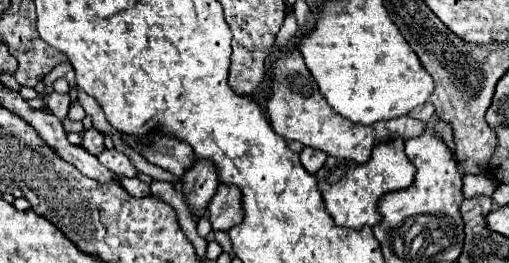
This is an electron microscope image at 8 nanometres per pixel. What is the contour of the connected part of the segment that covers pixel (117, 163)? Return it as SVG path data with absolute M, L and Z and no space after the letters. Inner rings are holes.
M105 149L103 153L97 155L97 159L99 159L99 163L103 163L107 169L111 169L117 175L125 175L125 177L135 177L137 175L137 169L129 161L129 157L119 153L119 151L115 151L115 149L113 151Z

